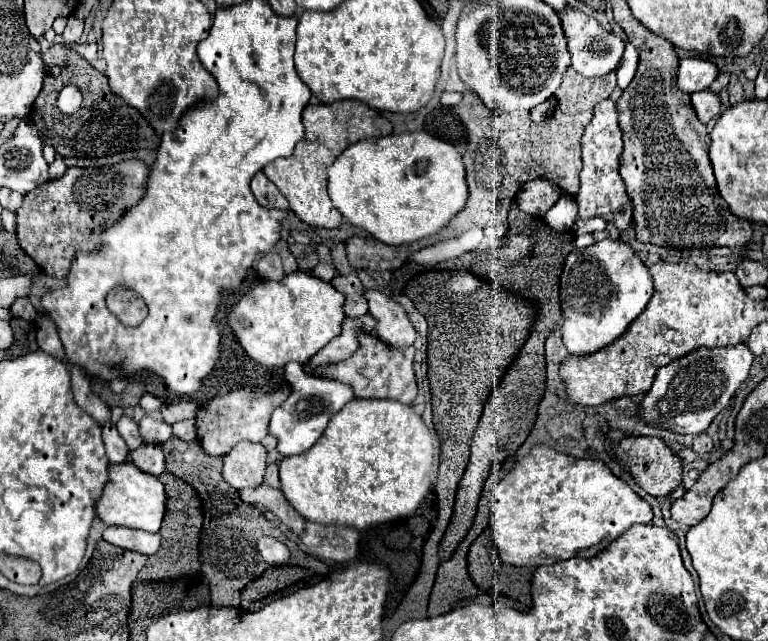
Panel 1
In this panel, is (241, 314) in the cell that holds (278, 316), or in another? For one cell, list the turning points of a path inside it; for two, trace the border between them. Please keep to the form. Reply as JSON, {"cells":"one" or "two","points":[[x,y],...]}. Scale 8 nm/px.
{"cells":"one","points":[[260,314]]}

